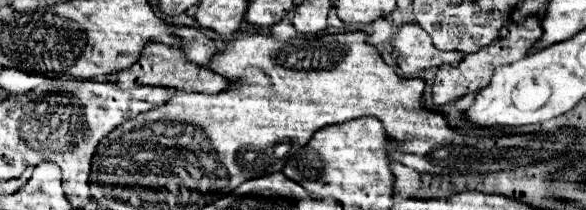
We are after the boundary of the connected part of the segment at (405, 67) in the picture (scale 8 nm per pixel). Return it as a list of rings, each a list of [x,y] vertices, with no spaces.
[[[411,23],[403,25],[395,37],[393,47],[398,53],[397,65],[405,77],[415,77],[416,74],[427,67],[439,67],[443,63],[457,65],[463,59],[461,51],[439,51],[425,31]]]

